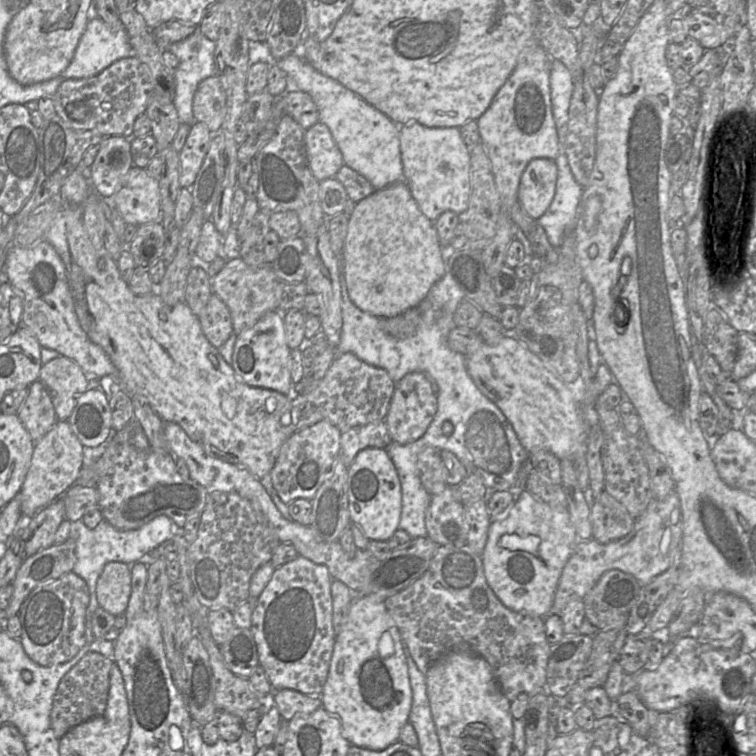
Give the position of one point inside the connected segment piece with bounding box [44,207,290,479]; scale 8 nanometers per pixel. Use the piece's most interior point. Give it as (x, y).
(160, 352)

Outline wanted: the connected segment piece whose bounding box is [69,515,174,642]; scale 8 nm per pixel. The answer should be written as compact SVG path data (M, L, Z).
M160 515L135 530L118 530L106 520L102 520L95 528L90 529L82 522L76 520L71 522L69 537L76 539L76 563L72 572L80 576L87 584L90 601L86 611L85 636L87 642L95 640L91 630L91 618L94 611L99 607L96 598L97 580L108 562L122 562L130 564L138 562L140 558L151 552L165 540L173 537L171 535L172 520L165 515Z

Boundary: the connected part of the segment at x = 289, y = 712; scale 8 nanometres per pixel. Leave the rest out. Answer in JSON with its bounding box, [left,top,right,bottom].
[272,689,322,721]

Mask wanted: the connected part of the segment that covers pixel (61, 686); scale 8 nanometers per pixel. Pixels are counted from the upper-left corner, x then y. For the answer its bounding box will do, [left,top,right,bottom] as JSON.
[50,652,113,740]

